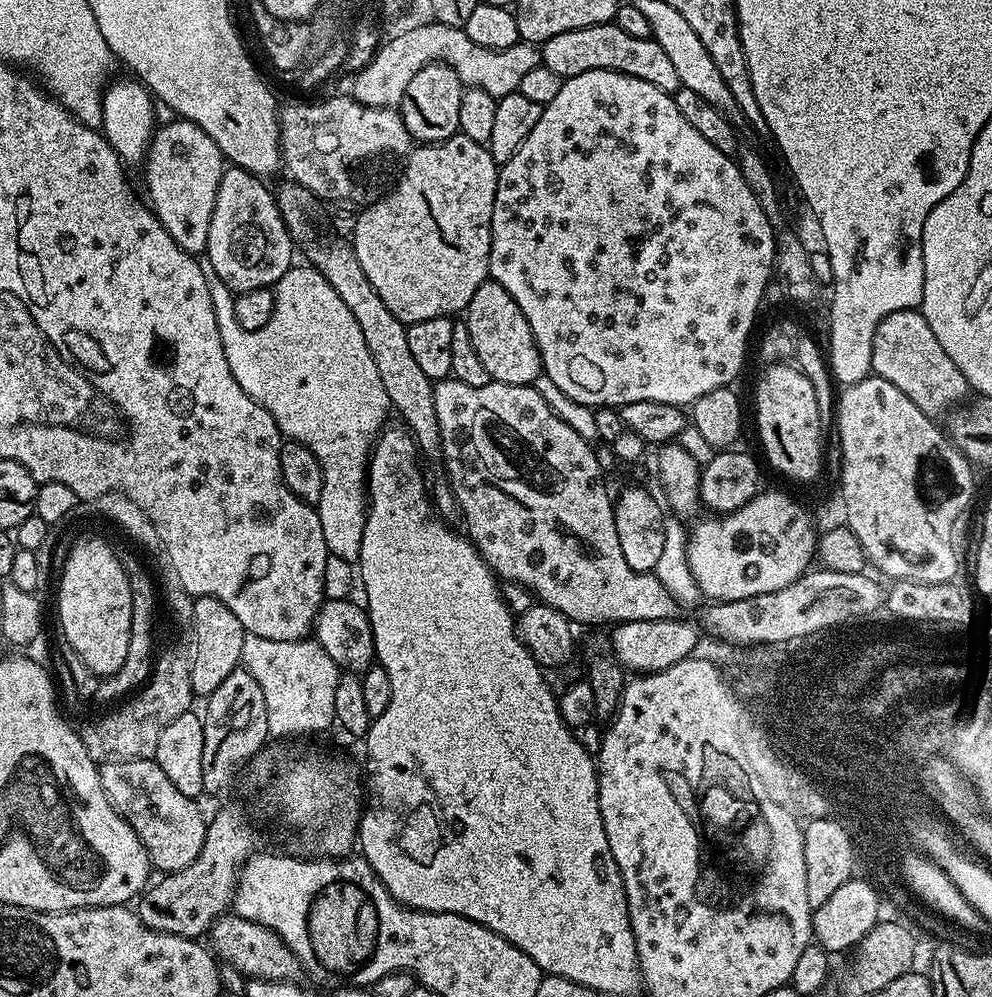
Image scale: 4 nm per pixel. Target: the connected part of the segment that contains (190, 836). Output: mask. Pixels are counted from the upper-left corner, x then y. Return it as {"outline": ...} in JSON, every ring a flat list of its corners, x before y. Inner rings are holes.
{"outline":[[113,758,101,763,99,769,106,798,114,806,116,813,134,830,134,834,138,834,157,873,177,872,195,862,208,833,206,812,204,816,193,797,182,794,182,790,175,788,174,782,170,782,170,778,162,774,155,759]]}

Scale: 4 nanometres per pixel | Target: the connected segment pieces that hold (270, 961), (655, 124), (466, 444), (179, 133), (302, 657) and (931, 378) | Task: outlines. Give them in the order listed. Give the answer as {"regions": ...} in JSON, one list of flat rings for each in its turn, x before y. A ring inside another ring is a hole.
{"regions":[[[225,914,212,923,210,948,225,964,234,966,245,978,254,980,286,980,299,981,302,969,298,958,282,942,282,938,274,930,262,926,258,922,250,922,246,918,235,914]],[[586,70,586,74,578,74,578,75,577,75,577,76,569,76,569,77,567,77,567,79,565,79,565,81,564,81,564,85,563,85,563,86,562,86,562,90,558,90,558,95,557,95,557,96,556,96,556,97,554,97,554,99,553,99,553,100,552,100,552,101,551,101,551,102,550,102,550,103,549,103,549,104,546,104,546,105,543,105,543,107,541,107,541,109,540,109,540,117,539,117,539,118,538,118,538,122,537,122,537,123,536,123,536,124,535,124,535,125,534,125,534,130,530,130,530,134,529,134,529,135,528,135,528,137,527,137,527,138,526,138,526,142,522,142,522,146,518,146,518,150,517,150,517,151,516,151,516,153,515,153,515,154,514,154,514,158,510,158,510,162,506,162,506,163,505,163,505,164,501,164,501,165,499,165,499,168,498,168,498,182,497,182,497,183,496,183,496,197,495,197,495,198,494,198,494,214,493,214,493,215,492,215,492,241,491,241,491,242,490,242,490,258,489,258,489,259,488,259,488,274,489,274,489,277,491,277,491,279,494,279,494,280,496,280,496,281,498,281,498,282,499,282,499,284,500,284,500,285,502,285,502,287,503,287,503,288,504,288,504,289,505,289,505,290,506,290,506,294,510,294,510,298,514,298,514,302,518,302,518,310,522,310,522,314,526,314,526,322,530,322,530,330,531,330,531,331,532,331,532,333,533,333,533,334,534,334,534,342,535,342,535,343,536,343,536,345,537,345,537,346,538,346,538,350,539,350,539,351,540,351,540,366,541,366,541,369,542,369,542,372,543,372,543,375,546,375,546,376,548,376,548,377,549,377,549,378,550,378,550,382,554,382,554,386,558,386,558,390,562,390,562,394,567,394,567,395,568,395,568,397,569,397,569,398,574,398,574,402,582,402,582,403,583,403,583,404,587,404,587,405,588,405,588,407,589,407,589,408,591,408,591,409,593,409,593,410,595,410,595,409,598,409,598,408,602,408,602,407,606,407,606,408,614,408,614,409,619,409,619,407,620,407,620,405,622,405,622,404,629,404,629,403,630,403,630,402,670,402,670,406,691,406,691,405,693,405,693,404,694,404,694,403,695,403,695,401,696,401,696,400,697,400,697,399,698,399,698,398,702,398,702,396,703,396,703,395,704,395,704,394,708,394,708,393,710,393,710,392,711,392,711,391,712,391,712,390,718,390,718,388,719,388,719,387,724,387,724,388,726,388,726,387,729,387,729,385,731,385,731,384,732,384,732,383,733,383,733,381,731,381,731,380,732,380,732,379,734,379,734,378,735,378,735,376,736,376,736,375,738,375,738,374,739,374,739,372,740,372,740,371,742,371,742,370,743,370,743,368,744,368,744,355,746,355,746,354,747,354,747,352,748,352,748,335,750,335,750,334,751,334,751,332,752,332,752,327,754,327,754,326,755,326,755,324,756,324,756,311,758,311,758,310,759,310,759,308,760,308,760,236,764,236,764,235,765,235,765,236,766,236,766,237,767,237,767,236,768,236,768,235,769,235,769,232,770,232,770,231,769,231,769,227,768,227,768,224,767,224,767,220,766,220,766,216,765,216,765,214,764,214,764,213,763,213,763,212,762,212,762,209,761,209,761,207,760,207,760,206,758,206,758,199,757,199,757,198,754,198,754,193,753,193,753,191,752,191,752,190,750,190,750,186,748,186,748,185,747,185,747,184,746,184,746,180,745,180,745,179,744,179,744,177,743,177,743,174,742,174,742,170,741,170,741,169,740,169,740,167,739,167,739,165,738,165,738,164,737,164,737,161,736,161,736,160,735,160,735,159,733,159,733,157,732,157,732,156,727,156,727,155,726,155,726,154,722,154,722,150,717,150,717,149,716,149,716,148,715,148,715,146,714,146,714,145,712,145,712,143,710,143,710,142,706,142,706,138,702,138,702,134,698,134,698,130,694,130,694,126,690,126,690,122,686,122,686,118,682,118,682,113,681,113,681,112,679,112,679,110,678,110,678,106,677,106,677,105,676,105,676,101,675,101,675,99,673,99,673,97,672,97,672,96,671,96,671,95,669,95,669,93,666,93,666,92,663,92,663,91,662,91,662,90,658,90,658,86,650,86,650,82,642,82,642,78,634,78,634,77,633,77,633,76,631,76,631,75,630,75,630,74,622,74,622,73,621,73,621,72,611,72,611,71,610,71,610,70]],[[454,379,439,381,433,390,434,409,438,420,438,430,441,431,442,442,447,456,446,469,449,482,452,483,454,494,460,503,463,523,468,524,466,535,471,540,474,547,480,551,480,556,489,568,496,573,501,581,521,584,526,586,533,594,533,597,541,604,554,606,554,610,562,610,566,618,580,624,596,624,592,626,615,626,625,624,631,620,671,620,674,612,668,609,668,604,673,603,673,598,669,594,658,577,651,572,639,572,630,570,629,563,626,562,625,555,622,554,622,546,618,542,618,530,614,522,614,500,611,495,605,500,570,500,570,492,566,490,566,470,560,470,560,446,554,442,552,434,556,428,558,414,550,408,546,398,538,394,535,387,527,384,497,384,495,382,486,386,466,386,466,382,458,382]],[[183,118,159,125,153,131,143,168,144,184,148,187,146,200,152,211,182,250,199,257,207,246,211,214,226,169,226,161,214,138,194,122]],[[245,633,241,665,262,686,267,702,268,732,273,739,333,727,335,691,342,672,315,639,279,642]],[[915,308,886,314,886,318,878,322,878,330,874,330,872,372,898,386,898,390,902,390,902,394,906,394,906,398,910,398,910,402,914,402,914,406,918,406,918,410,930,418,951,413,970,396,967,378,962,370,958,370,958,366,954,366,950,354,942,350,923,312]]]}

